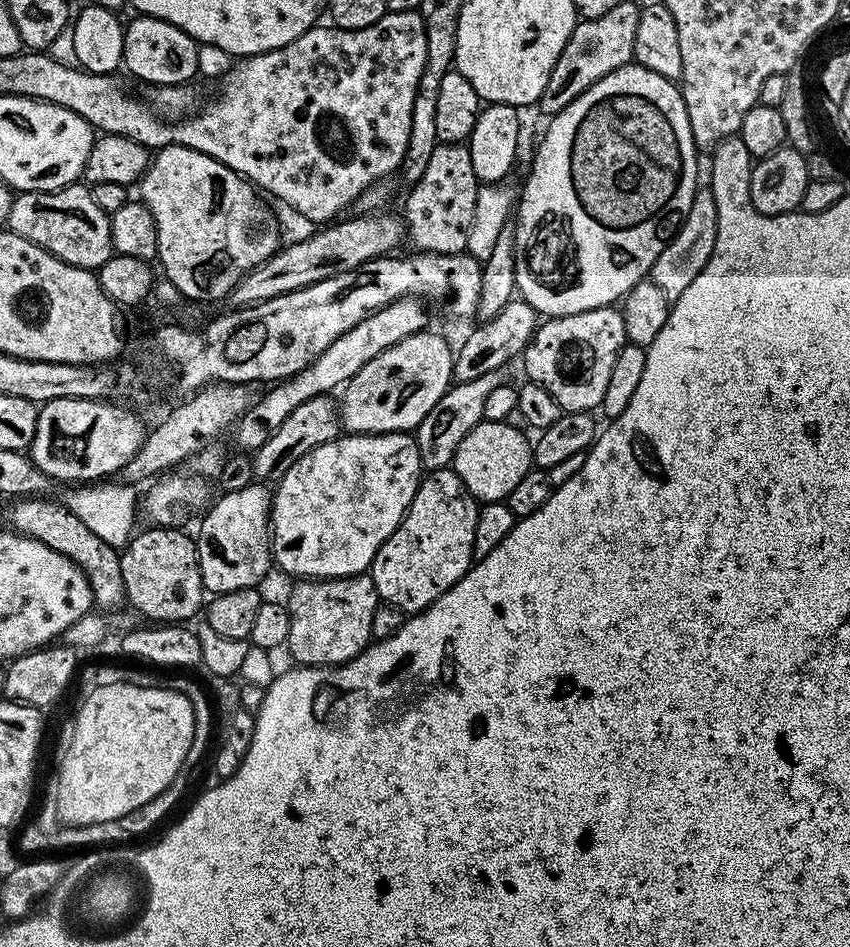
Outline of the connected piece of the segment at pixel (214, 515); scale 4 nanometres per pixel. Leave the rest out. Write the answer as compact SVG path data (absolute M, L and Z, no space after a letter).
M253 482L242 490L223 493L203 513L200 533L195 533L198 566L202 574L205 593L229 592L263 585L268 567L273 567L272 538L272 497L263 483Z

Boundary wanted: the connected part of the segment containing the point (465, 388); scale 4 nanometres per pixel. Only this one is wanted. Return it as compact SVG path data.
M503 371L491 372L465 384L453 383L438 402L438 406L434 406L434 410L430 410L426 418L422 418L420 425L414 429L414 435L420 448L420 463L425 469L449 467L452 455L458 450L462 438L466 438L466 434L470 434L470 430L484 420L486 397L494 390L498 390L498 386L505 384L504 375Z

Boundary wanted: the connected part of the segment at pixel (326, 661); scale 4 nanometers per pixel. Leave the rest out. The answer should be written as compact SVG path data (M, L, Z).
M371 575L347 576L337 580L301 579L286 599L290 634L286 652L300 666L326 668L350 662L373 643L374 610L382 602Z

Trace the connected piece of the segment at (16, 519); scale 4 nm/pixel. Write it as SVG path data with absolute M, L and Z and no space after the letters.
M22 498L13 504L16 505L8 516L9 522L12 523L9 524L11 531L19 532L22 536L34 537L38 542L50 546L50 550L58 550L58 554L77 564L90 582L92 603L97 609L116 608L120 603L125 603L120 552L117 549L98 538L77 515L60 504L59 499Z

